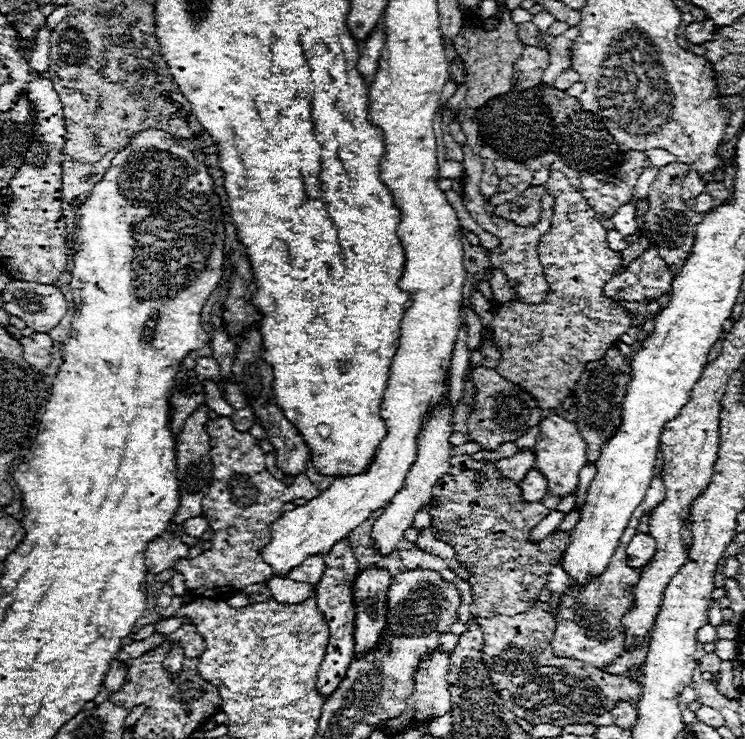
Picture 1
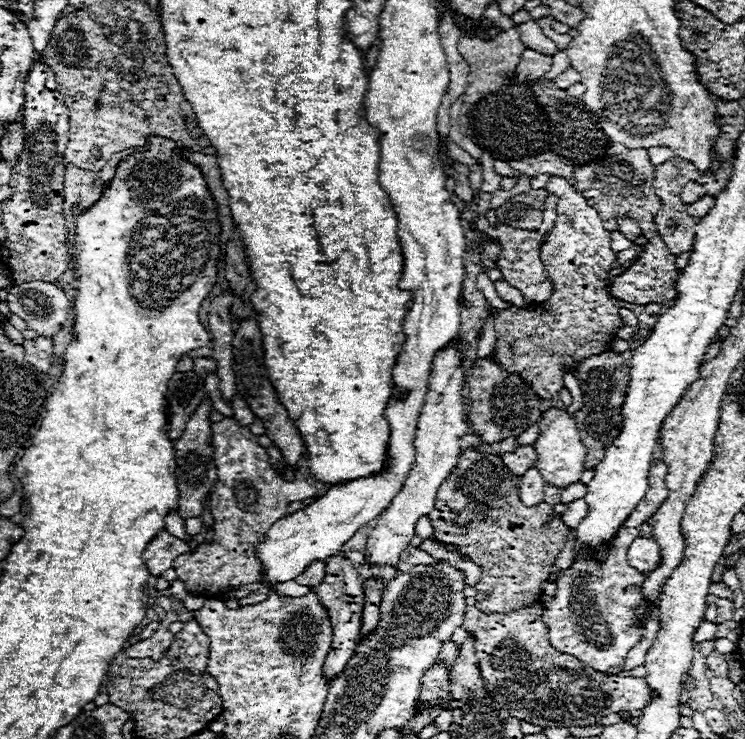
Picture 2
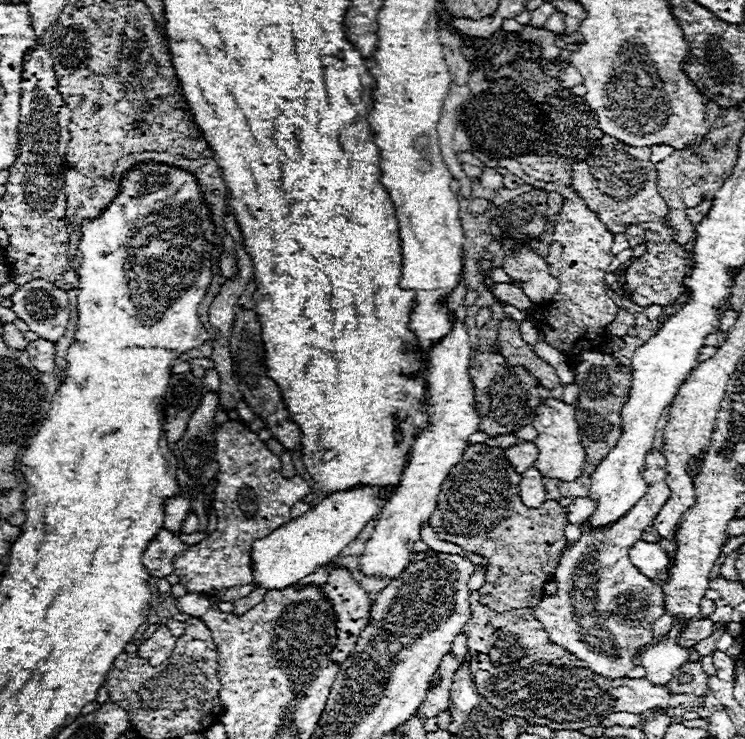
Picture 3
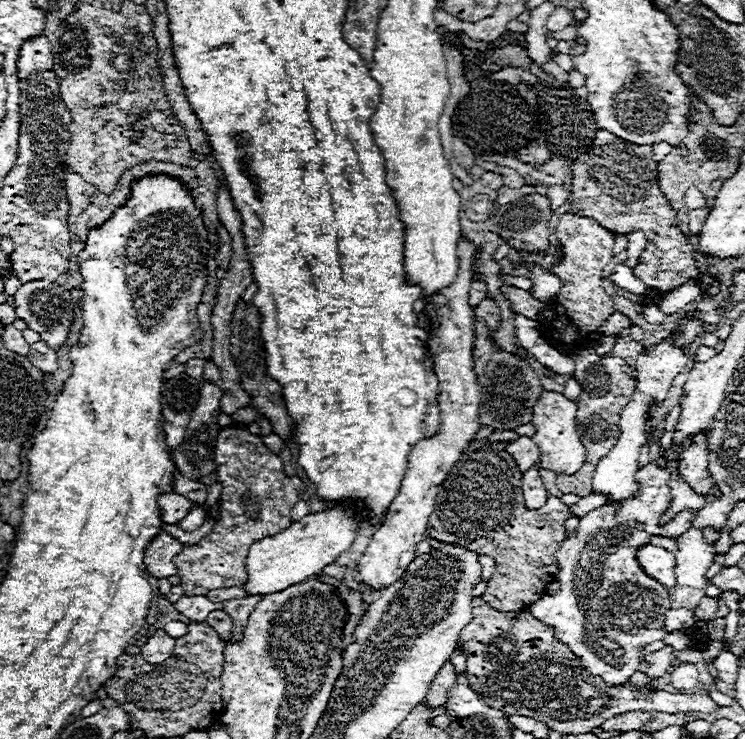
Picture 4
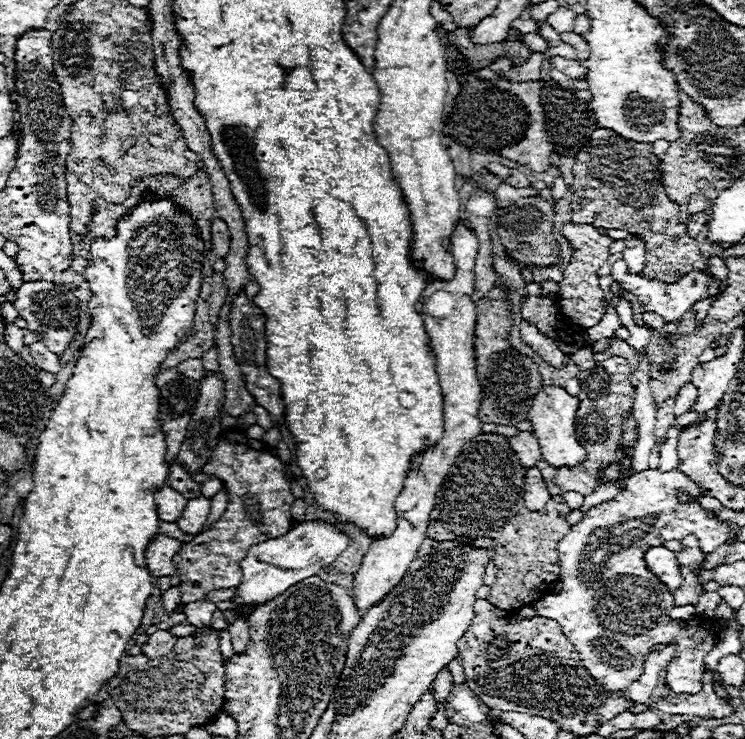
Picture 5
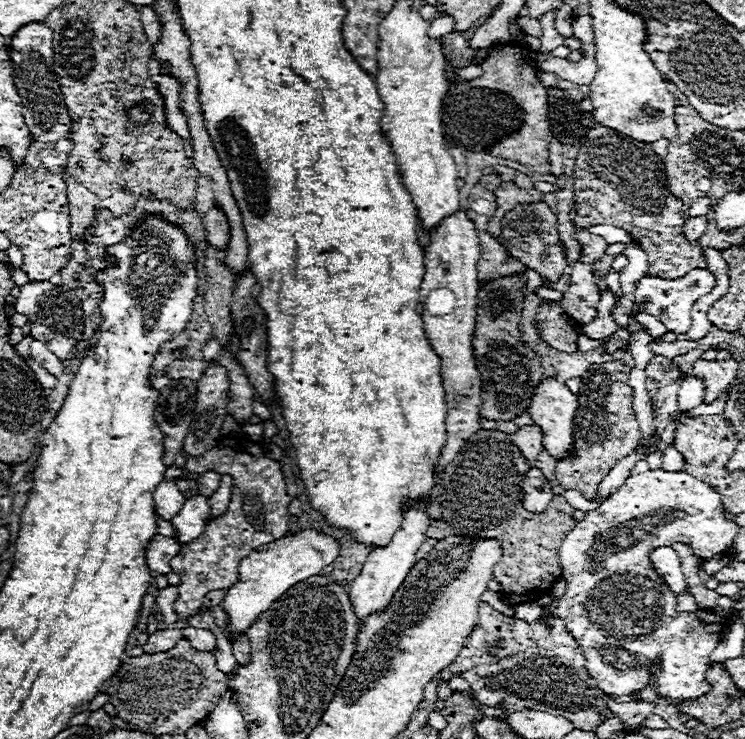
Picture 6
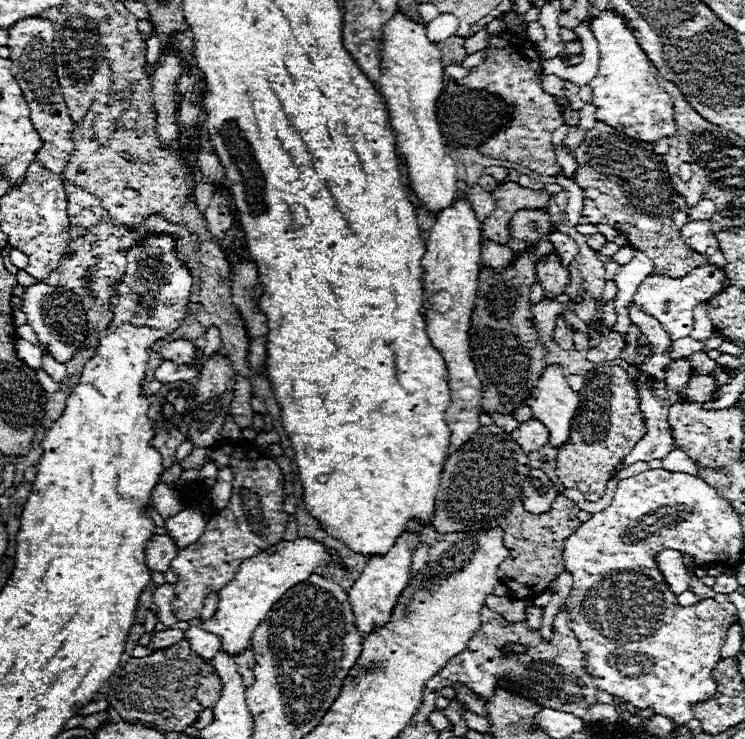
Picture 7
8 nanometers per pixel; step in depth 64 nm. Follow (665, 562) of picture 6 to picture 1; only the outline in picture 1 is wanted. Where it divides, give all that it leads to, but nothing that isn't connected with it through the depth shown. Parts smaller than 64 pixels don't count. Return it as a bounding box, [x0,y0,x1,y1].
[626,534,656,570]

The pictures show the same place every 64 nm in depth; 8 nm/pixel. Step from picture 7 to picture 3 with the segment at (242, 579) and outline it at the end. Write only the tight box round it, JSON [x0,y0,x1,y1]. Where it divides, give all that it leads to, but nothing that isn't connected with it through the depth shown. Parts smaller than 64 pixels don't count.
[252,486,394,590]

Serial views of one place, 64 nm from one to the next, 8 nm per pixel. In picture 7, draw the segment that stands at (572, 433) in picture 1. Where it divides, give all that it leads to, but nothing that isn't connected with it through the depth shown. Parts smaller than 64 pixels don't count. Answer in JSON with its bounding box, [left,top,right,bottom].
[528,366,580,448]

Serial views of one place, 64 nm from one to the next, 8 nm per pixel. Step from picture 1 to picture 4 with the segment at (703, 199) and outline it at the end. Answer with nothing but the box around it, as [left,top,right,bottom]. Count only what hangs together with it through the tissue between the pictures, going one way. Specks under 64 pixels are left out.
[688,206,710,234]

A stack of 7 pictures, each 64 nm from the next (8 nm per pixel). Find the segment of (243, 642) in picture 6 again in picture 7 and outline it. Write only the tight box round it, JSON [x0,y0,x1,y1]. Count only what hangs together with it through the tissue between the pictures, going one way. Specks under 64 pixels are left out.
[234,648,254,686]

